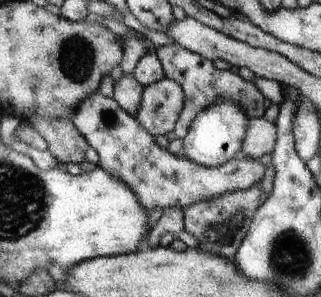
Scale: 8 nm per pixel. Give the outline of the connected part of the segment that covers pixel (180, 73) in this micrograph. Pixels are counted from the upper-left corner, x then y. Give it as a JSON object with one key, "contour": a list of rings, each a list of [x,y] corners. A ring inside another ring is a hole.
{"contour":[[[173,43],[159,46],[154,53],[162,62],[166,78],[179,82],[183,87],[184,102],[182,114],[176,123],[174,134],[177,138],[184,138],[191,128],[191,124],[196,119],[200,111],[210,107],[220,100],[232,100],[238,102],[240,108],[247,113],[248,119],[260,118],[264,114],[264,95],[260,89],[247,79],[242,80],[239,73],[229,70],[218,70],[212,64],[211,60],[190,52],[188,49],[182,48],[179,44]]]}

